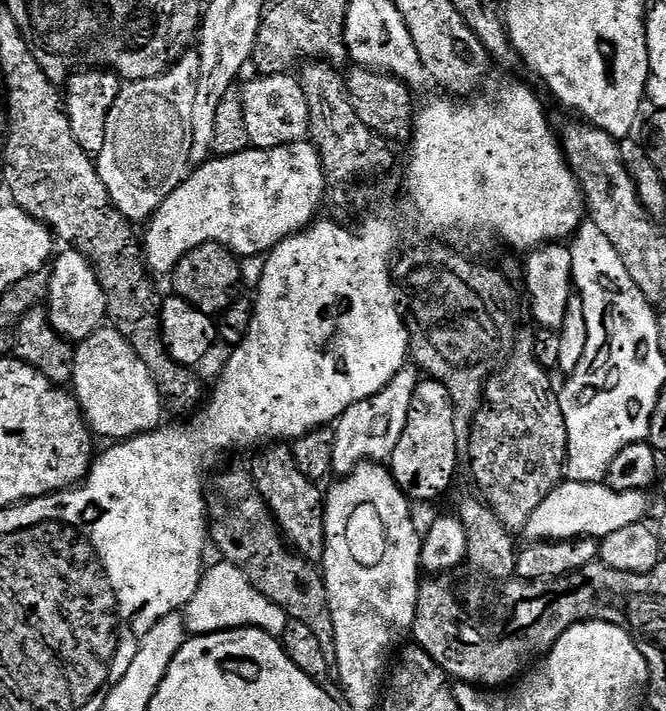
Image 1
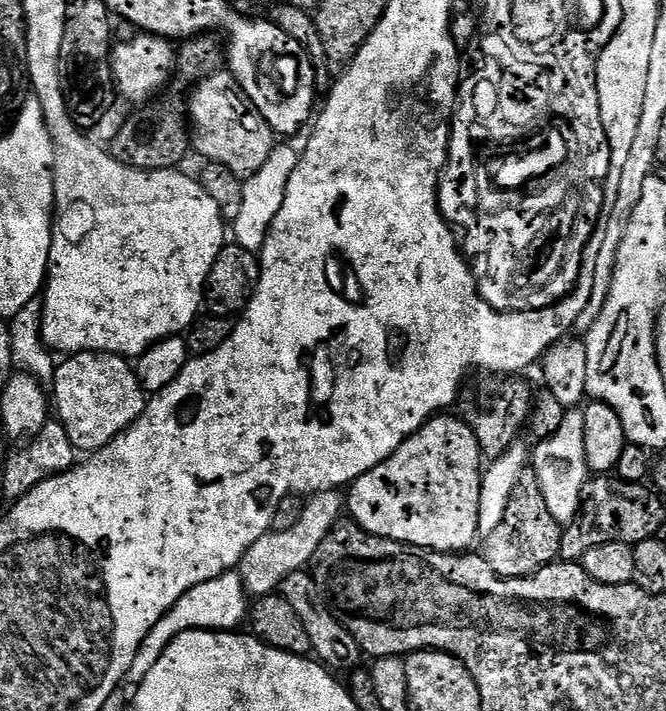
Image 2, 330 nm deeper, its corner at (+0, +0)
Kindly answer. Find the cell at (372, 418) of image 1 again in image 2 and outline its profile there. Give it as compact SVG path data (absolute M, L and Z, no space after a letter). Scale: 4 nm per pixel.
M343 491L318 492L305 503L302 518L298 518L297 524L290 526L290 530L271 531L258 538L258 542L246 550L238 569L249 597L271 596L290 574L307 569L316 559L318 546L322 546L326 534L330 534L332 527L340 523L345 512L346 496Z

